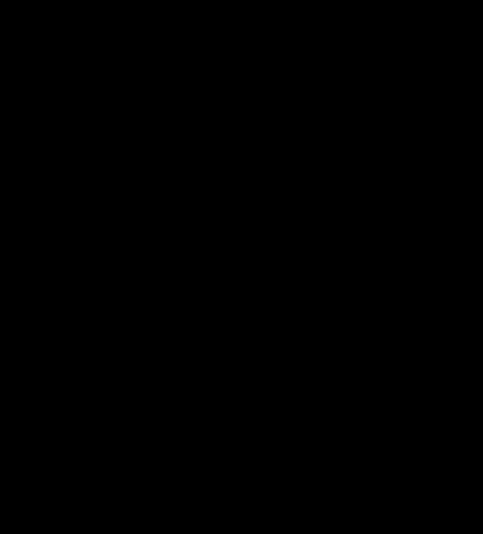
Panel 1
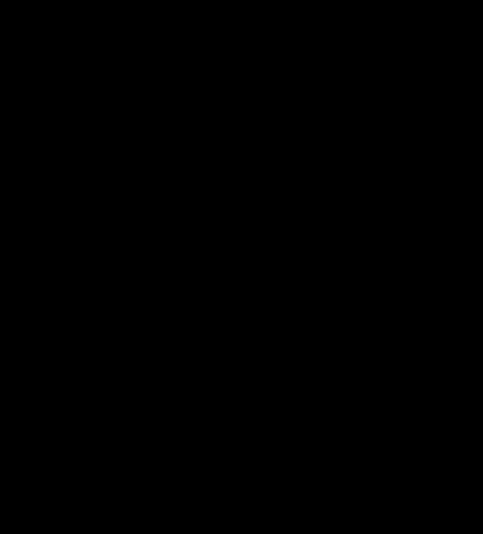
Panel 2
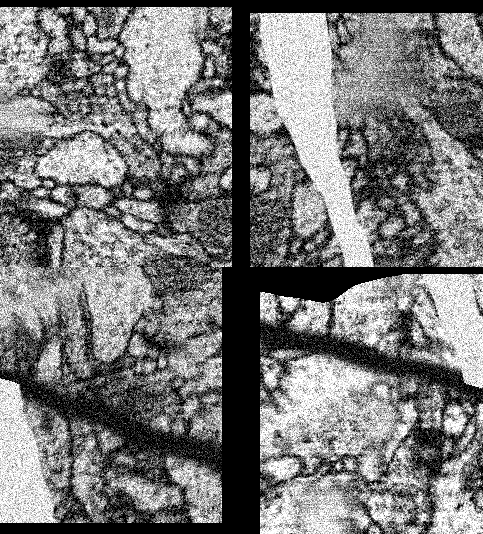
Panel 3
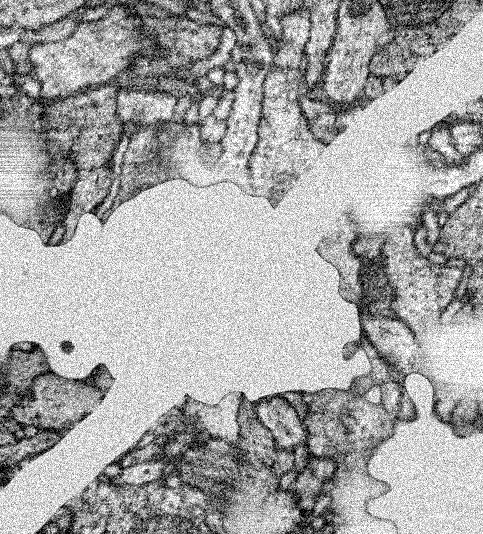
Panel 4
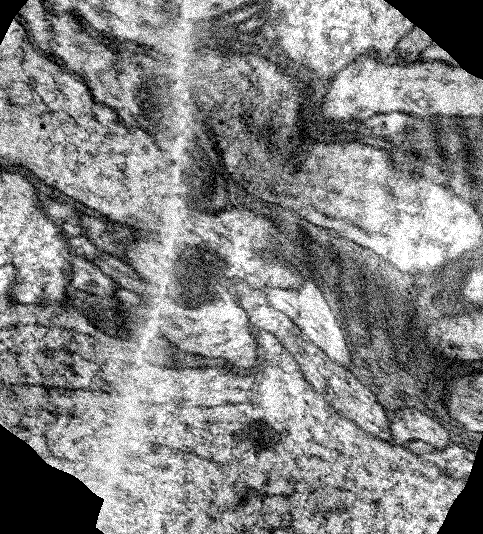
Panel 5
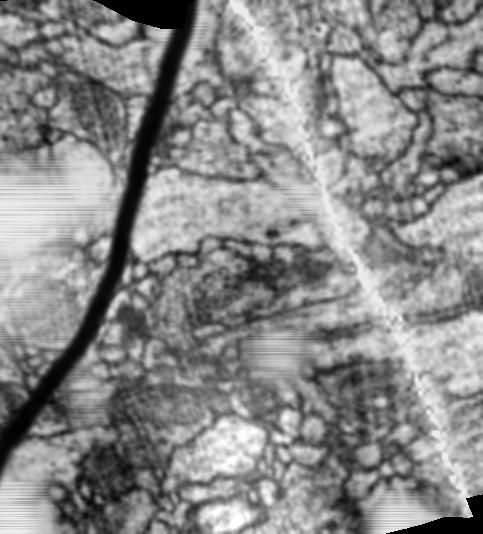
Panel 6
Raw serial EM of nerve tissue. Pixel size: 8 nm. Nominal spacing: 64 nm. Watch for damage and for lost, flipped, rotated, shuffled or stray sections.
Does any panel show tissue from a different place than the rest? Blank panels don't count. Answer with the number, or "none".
5

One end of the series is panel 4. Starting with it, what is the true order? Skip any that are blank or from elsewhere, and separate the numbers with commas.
4, 3, 6

